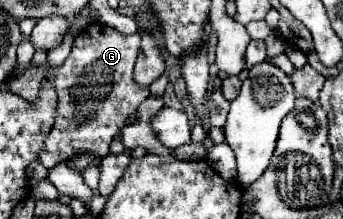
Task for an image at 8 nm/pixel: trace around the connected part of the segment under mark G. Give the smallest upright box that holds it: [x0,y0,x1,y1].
[39,22,151,168]

